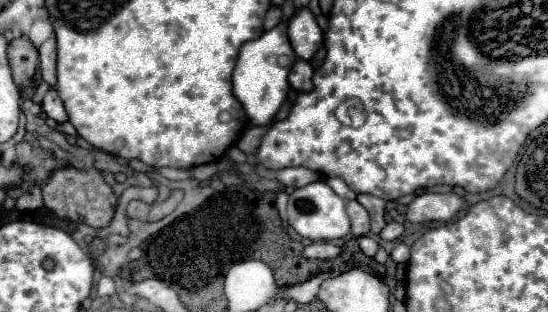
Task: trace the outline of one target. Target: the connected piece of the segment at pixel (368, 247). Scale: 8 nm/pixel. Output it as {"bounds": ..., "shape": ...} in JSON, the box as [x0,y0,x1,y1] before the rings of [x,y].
{"bounds":[359,237,379,257],"shape":[[[359,237],[359,247],[361,247],[361,251],[363,251],[367,257],[375,257],[375,253],[377,253],[377,249],[379,249],[377,241],[371,239],[371,237]]]}

